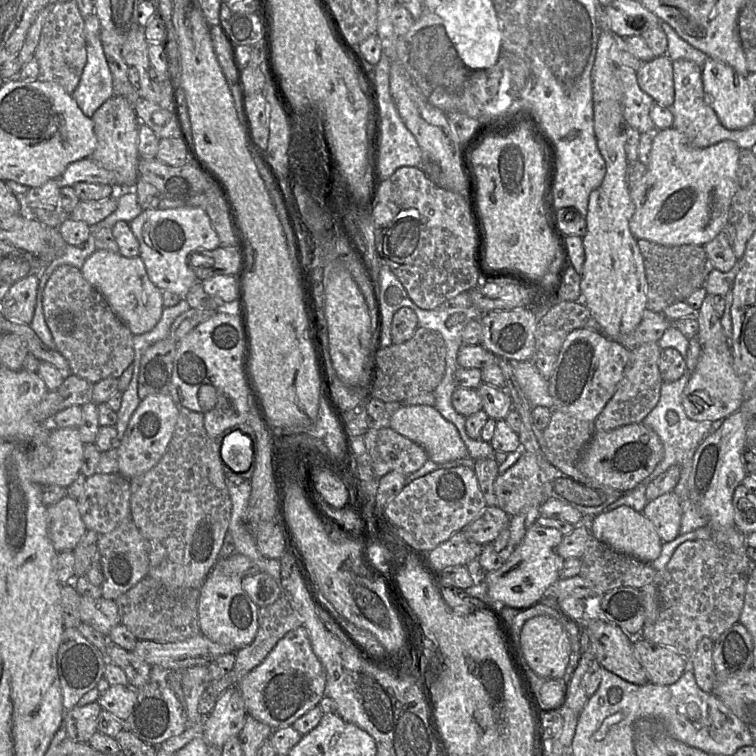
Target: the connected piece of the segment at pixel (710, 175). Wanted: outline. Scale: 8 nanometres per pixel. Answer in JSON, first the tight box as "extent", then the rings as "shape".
{"extent":[629,128,740,245],"shape":[[[675,128],[656,130],[653,134],[649,162],[643,177],[630,188],[635,211],[629,221],[630,231],[639,239],[665,245],[705,245],[721,233],[727,223],[732,198],[738,187],[740,148],[731,140],[705,148],[691,146],[686,136]]]}

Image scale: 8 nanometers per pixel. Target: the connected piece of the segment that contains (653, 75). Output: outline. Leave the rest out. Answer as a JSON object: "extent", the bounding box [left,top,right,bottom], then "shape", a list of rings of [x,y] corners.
{"extent":[636,54,675,107],"shape":[[[667,54],[643,62],[636,74],[639,86],[655,103],[664,107],[673,104],[675,99],[673,61]]]}

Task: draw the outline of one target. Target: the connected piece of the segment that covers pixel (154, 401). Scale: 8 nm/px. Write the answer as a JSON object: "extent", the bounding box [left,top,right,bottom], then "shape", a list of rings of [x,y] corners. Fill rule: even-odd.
{"extent":[116,395,179,480],"shape":[[[151,395],[140,401],[116,449],[120,475],[131,480],[157,465],[171,440],[178,414],[179,407],[170,395]]]}

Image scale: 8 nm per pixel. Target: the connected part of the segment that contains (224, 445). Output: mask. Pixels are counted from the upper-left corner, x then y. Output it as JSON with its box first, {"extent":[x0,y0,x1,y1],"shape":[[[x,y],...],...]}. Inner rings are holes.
{"extent":[212,423,256,479],"shape":[[[247,423],[239,424],[212,439],[218,446],[224,473],[236,473],[243,479],[250,479],[255,470],[256,436]]]}

